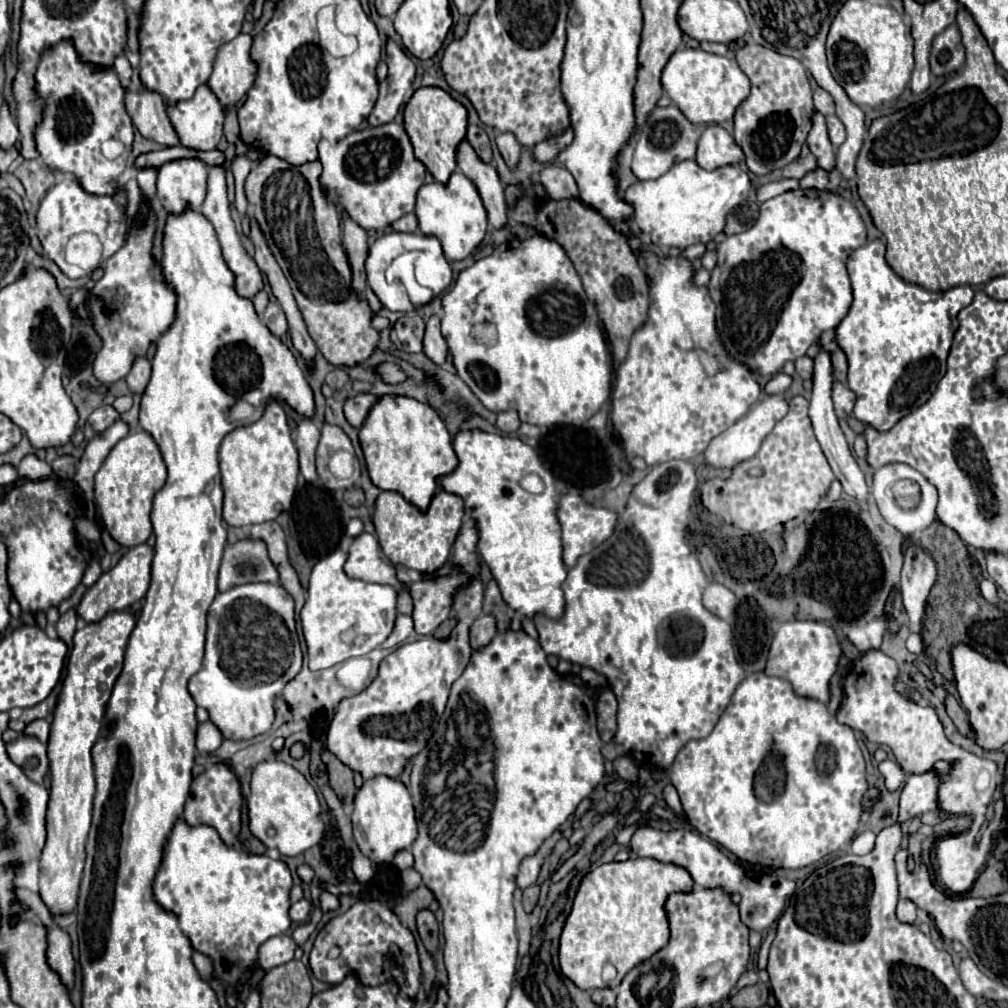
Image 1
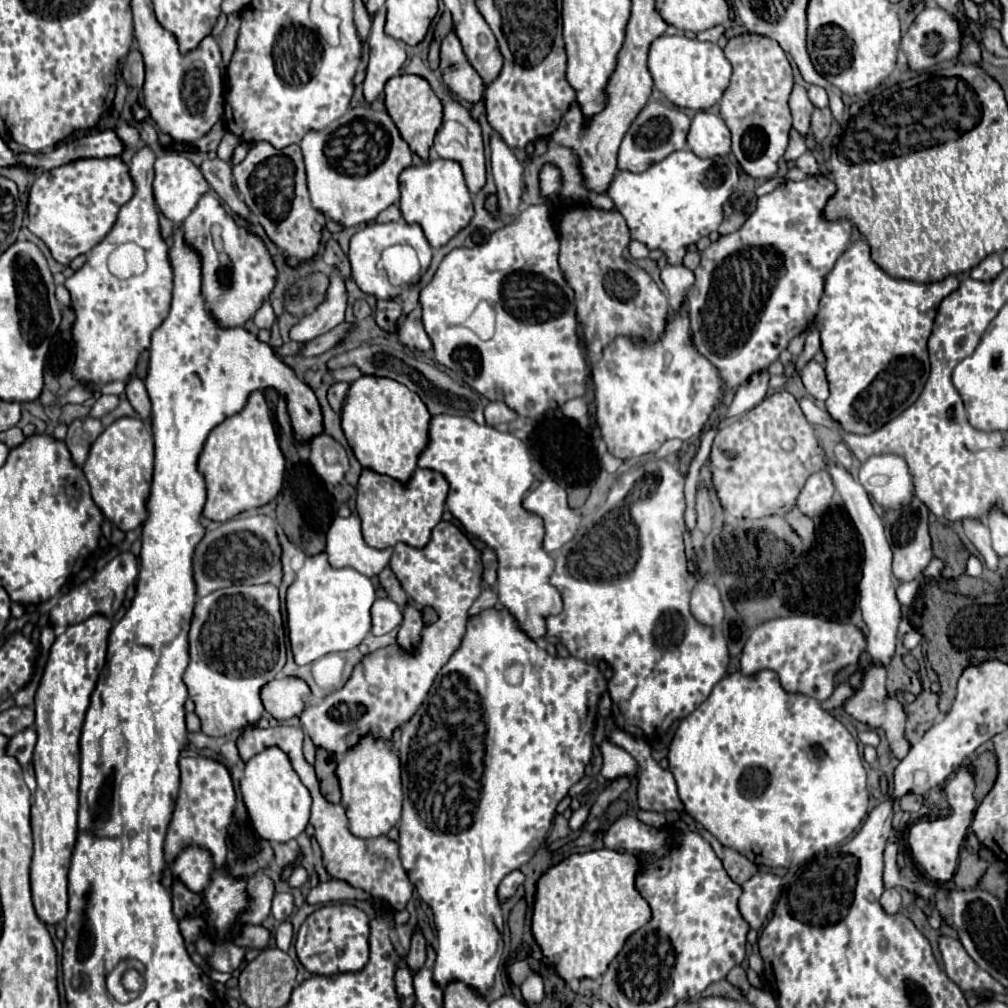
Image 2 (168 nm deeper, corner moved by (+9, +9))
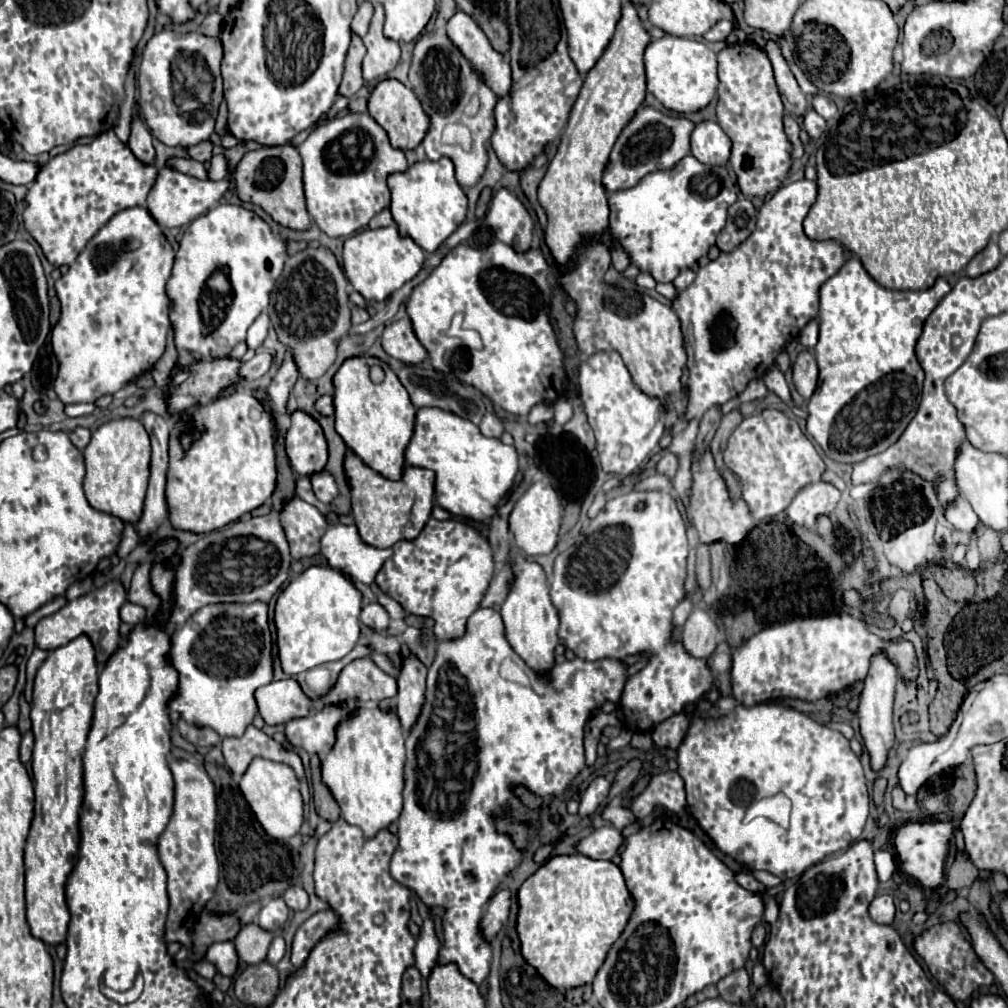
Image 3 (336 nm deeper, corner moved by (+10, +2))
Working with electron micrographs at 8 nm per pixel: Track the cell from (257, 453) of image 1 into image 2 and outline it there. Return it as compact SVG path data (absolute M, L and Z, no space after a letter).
M260 390L252 392L242 412L218 424L204 444L198 468L206 476L208 500L204 516L214 522L226 522L240 512L260 508L274 500L284 485L286 458L278 444L272 412Z

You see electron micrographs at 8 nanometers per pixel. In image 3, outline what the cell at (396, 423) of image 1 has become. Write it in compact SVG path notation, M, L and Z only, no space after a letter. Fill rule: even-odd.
M349 357L337 369L333 387L335 431L343 437L345 445L383 477L393 481L401 479L405 465L405 447L413 435L417 409L411 405L409 393L397 379L395 371L377 357ZM375 363L379 363L385 371L385 379L381 383L373 383L369 379L369 367Z

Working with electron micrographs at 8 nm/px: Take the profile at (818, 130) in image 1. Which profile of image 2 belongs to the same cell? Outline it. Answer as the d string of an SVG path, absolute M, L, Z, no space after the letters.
M794 84L792 96L790 96L790 110L794 118L794 128L806 138L810 134L810 118L812 118L814 104L810 102L806 88L800 84Z

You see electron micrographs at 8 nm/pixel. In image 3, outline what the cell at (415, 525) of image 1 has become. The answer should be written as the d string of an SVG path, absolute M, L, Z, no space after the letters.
M349 449L343 459L343 469L345 469L349 491L351 491L353 519L365 543L385 549L385 547L393 547L397 541L415 539L421 533L427 519L431 517L431 509L435 503L435 497L433 497L435 495L435 473L431 469L405 465L401 479L391 481L375 473Z

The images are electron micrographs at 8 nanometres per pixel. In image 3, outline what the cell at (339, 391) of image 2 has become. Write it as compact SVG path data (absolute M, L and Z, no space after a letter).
M323 395L315 401L315 409L321 413L321 415L333 415L333 397L331 395Z

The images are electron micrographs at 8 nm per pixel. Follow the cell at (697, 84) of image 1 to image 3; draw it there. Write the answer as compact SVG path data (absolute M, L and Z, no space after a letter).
M663 35L661 39L653 39L645 47L645 71L647 71L647 89L671 111L677 113L693 113L703 109L717 91L719 79L717 79L717 55L709 49L707 43L695 41L695 39L685 39L685 37L671 37Z

